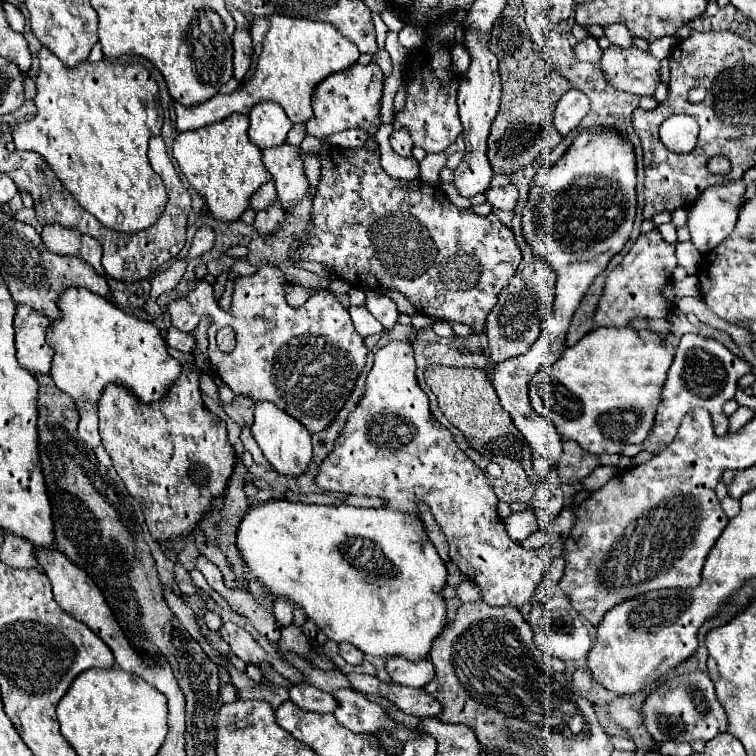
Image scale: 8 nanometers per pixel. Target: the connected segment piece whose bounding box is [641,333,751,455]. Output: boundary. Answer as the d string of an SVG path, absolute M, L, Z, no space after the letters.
M685 333L675 349L669 377L663 385L663 397L661 397L661 403L659 403L659 409L655 415L655 423L653 423L647 439L641 443L643 451L657 455L667 445L671 445L671 441L677 435L677 429L679 429L683 415L695 407L703 407L711 413L715 435L723 437L727 433L727 427L729 427L727 415L723 413L723 405L735 397L739 379L749 371L751 371L751 363L733 355L719 341L695 335L695 333Z

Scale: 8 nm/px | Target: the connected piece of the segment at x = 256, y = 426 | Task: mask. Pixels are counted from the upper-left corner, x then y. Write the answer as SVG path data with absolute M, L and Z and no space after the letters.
M259 401L255 405L255 421L251 425L251 431L263 455L279 473L301 475L307 469L313 455L311 433L299 421L295 421L289 413L283 413L283 409L279 409L277 405L271 405L269 401Z

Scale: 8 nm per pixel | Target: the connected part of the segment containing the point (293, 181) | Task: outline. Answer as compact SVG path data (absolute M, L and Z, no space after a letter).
M289 143L275 149L265 149L263 163L275 181L279 201L285 207L297 205L309 187L309 181L303 169L301 149Z

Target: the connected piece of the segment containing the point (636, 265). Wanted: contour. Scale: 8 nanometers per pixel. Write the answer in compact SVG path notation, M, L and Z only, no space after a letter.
M657 229L647 235L639 235L629 253L623 257L623 263L617 265L605 279L603 293L599 297L593 323L597 327L627 327L635 319L645 319L647 329L655 333L669 333L669 313L673 303L663 297L663 287L671 283L673 269L677 267L675 243L667 243Z

